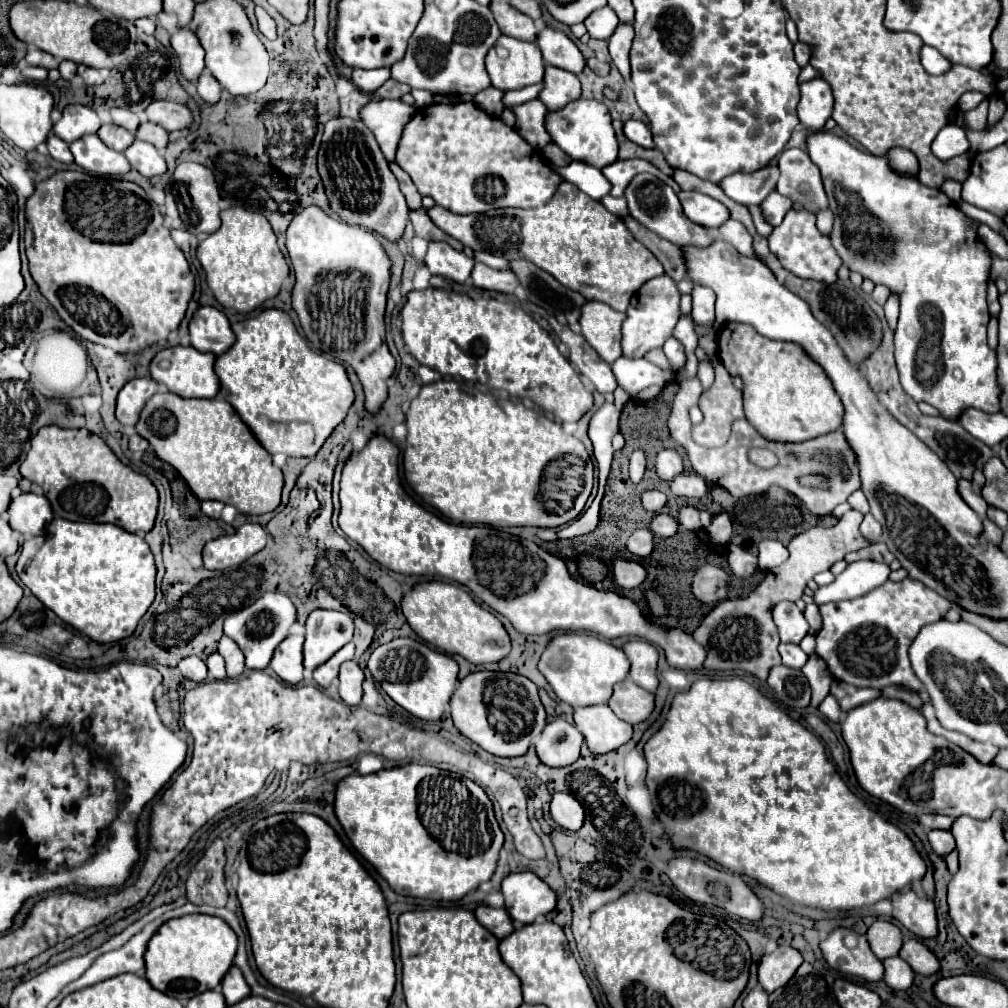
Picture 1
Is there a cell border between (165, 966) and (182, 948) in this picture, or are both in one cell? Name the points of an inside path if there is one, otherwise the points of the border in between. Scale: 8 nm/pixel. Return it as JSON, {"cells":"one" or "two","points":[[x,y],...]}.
{"cells":"one","points":[[178,957]]}

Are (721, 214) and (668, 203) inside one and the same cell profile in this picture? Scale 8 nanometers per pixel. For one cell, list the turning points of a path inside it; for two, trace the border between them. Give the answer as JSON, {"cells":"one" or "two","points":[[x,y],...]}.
{"cells":"two","points":[[677,193],[684,214],[686,214],[686,216],[690,220],[692,220],[692,222],[702,225],[709,232],[714,232]]}

